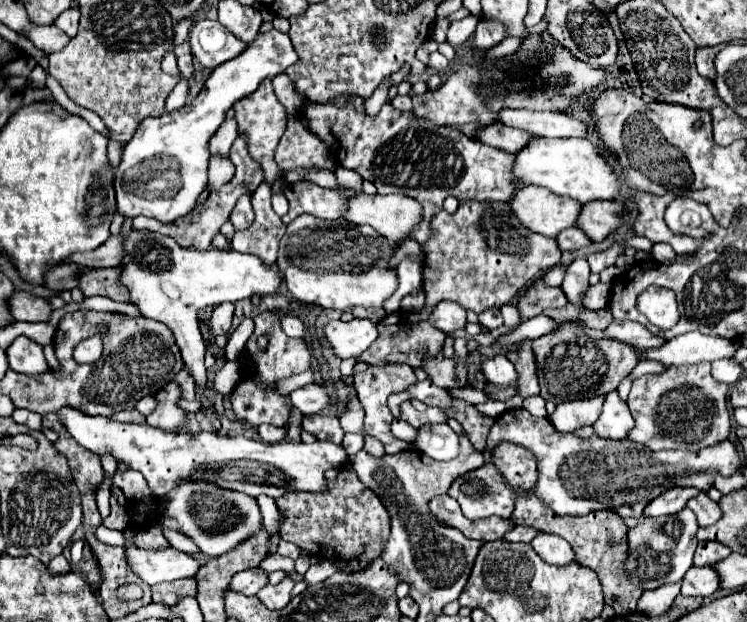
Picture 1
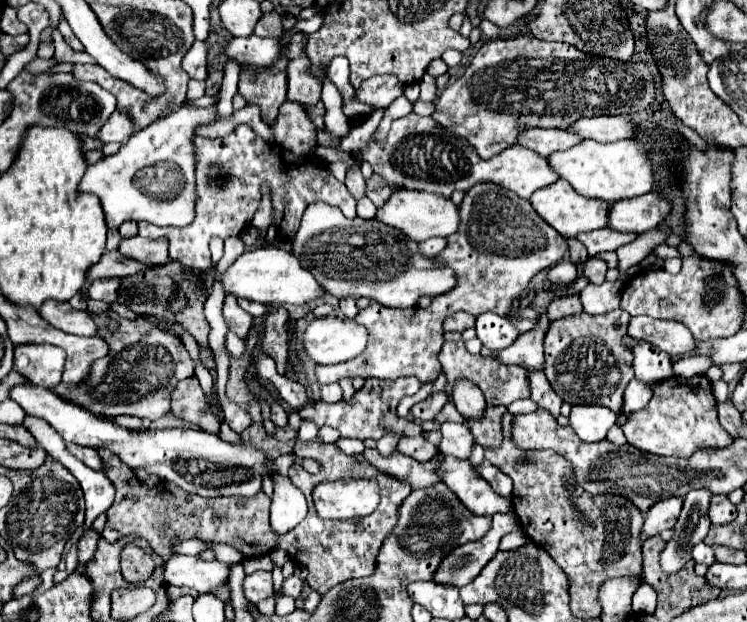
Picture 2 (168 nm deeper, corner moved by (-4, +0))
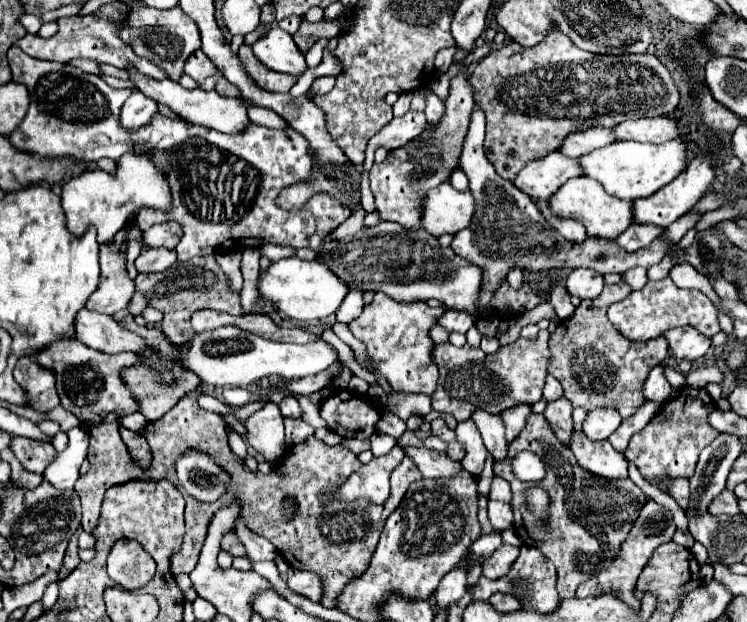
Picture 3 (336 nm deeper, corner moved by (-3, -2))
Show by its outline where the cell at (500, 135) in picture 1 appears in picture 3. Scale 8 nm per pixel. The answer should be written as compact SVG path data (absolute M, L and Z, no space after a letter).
M593 127L593 129L583 129L577 133L569 133L559 147L559 153L563 153L565 157L581 157L593 149L599 149L603 145L613 143L615 137L611 133L611 129L603 129L603 127Z

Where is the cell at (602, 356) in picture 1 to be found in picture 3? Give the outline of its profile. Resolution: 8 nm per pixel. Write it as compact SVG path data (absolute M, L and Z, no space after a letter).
M605 285L599 297L591 301L581 301L575 313L561 321L549 339L549 367L547 371L561 383L563 395L573 407L585 407L587 411L597 407L611 407L619 411L625 419L635 413L635 409L645 401L641 397L641 385L655 365L667 359L667 345L663 337L649 341L631 341L621 335L613 323L607 319L607 309L611 303L627 297L631 293L629 285Z

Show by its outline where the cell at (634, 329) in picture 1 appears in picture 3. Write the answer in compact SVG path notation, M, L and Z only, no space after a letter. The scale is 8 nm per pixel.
M685 325L685 327L673 327L663 333L663 339L669 343L669 353L675 359L687 359L687 361L697 361L701 359L707 349L711 347L711 341L707 337L701 337L697 329Z

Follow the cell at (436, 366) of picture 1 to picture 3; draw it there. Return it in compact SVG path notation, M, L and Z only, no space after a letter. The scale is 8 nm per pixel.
M475 411L471 415L473 423L477 425L477 429L481 431L483 443L487 447L487 451L493 455L495 461L503 459L507 455L507 441L505 441L505 427L499 415L491 415L485 411Z

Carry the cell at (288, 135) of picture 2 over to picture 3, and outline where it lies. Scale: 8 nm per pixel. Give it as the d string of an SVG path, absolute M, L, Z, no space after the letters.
M251 107L249 109L249 119L253 123L263 125L263 127L269 127L269 129L281 129L283 131L283 129L289 127L289 123L281 115L277 115L271 109L263 109L263 107Z

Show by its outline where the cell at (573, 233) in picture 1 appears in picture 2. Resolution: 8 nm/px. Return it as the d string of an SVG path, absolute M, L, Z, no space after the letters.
M608 227L578 235L578 239L586 245L590 257L596 257L602 251L616 251L618 247L632 243L636 237L638 235L634 235L634 233L620 233L620 231L614 231L614 229L608 229Z

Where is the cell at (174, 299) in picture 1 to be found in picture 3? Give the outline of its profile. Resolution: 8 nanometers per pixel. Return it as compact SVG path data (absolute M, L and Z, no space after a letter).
M287 257L271 263L265 271L259 271L257 291L259 297L273 301L273 305L287 317L315 321L335 313L349 287L343 281L339 281L339 277L333 277L333 273L329 273L329 269L321 265L321 261L303 261L297 257Z

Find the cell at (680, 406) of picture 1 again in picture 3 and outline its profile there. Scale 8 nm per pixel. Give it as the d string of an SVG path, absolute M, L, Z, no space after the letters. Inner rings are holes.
M681 387L677 397L663 403L659 413L641 429L635 433L629 441L629 447L625 449L625 457L633 461L641 475L647 479L661 479L661 477L691 477L697 457L701 449L711 445L719 431L709 425L709 413L715 411L715 405L711 405L711 397L705 389L687 389ZM689 397L689 399L687 399Z

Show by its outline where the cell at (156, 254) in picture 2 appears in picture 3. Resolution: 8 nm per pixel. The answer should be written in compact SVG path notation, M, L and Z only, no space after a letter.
M175 221L153 225L149 231L143 233L143 243L147 249L159 249L159 247L175 249L179 239L181 239L181 227Z

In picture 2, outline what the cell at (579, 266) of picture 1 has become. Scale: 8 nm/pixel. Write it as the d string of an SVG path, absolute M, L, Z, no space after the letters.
M568 237L566 241L568 241L568 247L570 247L568 251L570 251L570 257L572 257L574 263L580 263L580 261L584 261L588 257L584 243L580 243L576 237Z

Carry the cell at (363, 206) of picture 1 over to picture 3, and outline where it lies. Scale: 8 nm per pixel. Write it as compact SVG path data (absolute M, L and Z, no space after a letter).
M449 181L427 191L421 203L421 227L441 237L445 233L455 235L465 229L473 215L473 195L467 191L457 191Z

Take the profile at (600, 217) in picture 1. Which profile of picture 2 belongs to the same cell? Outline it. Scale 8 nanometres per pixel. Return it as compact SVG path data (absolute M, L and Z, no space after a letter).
M652 191L642 197L632 197L626 201L616 201L610 209L610 223L614 231L626 233L646 233L658 227L672 211L672 203L660 193Z

